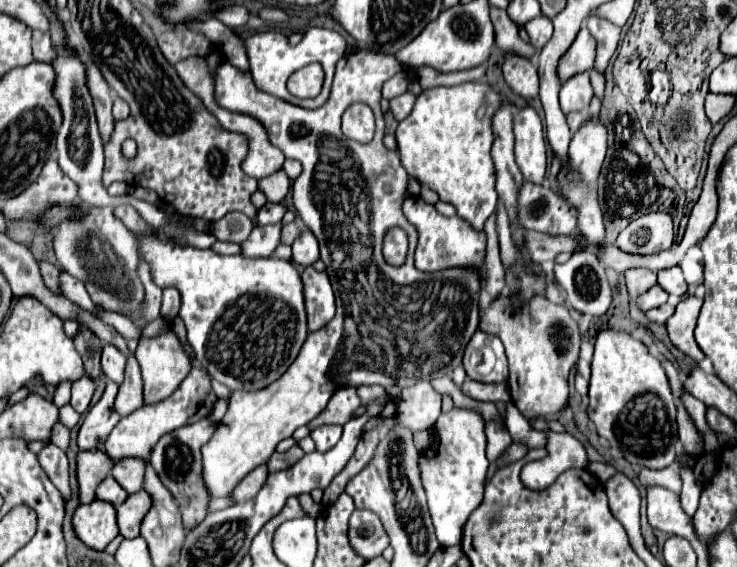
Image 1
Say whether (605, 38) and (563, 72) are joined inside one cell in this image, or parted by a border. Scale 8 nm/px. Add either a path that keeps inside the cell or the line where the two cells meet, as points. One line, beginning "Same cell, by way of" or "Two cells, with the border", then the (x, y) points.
Two cells, with the border (584, 25), (589, 29), (589, 32), (592, 34), (592, 37), (596, 40), (596, 56), (594, 59), (593, 67), (591, 69)

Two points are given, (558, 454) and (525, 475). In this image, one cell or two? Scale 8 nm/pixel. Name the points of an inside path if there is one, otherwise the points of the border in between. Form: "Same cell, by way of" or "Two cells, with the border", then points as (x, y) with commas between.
Same cell, by way of (544, 471)

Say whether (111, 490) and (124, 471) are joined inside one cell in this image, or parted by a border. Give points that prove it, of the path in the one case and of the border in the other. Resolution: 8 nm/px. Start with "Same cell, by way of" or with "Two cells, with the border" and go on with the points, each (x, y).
Two cells, with the border (111, 474), (111, 476), (114, 479), (116, 479), (116, 481), (120, 483), (120, 485), (124, 487), (124, 489), (129, 494)

